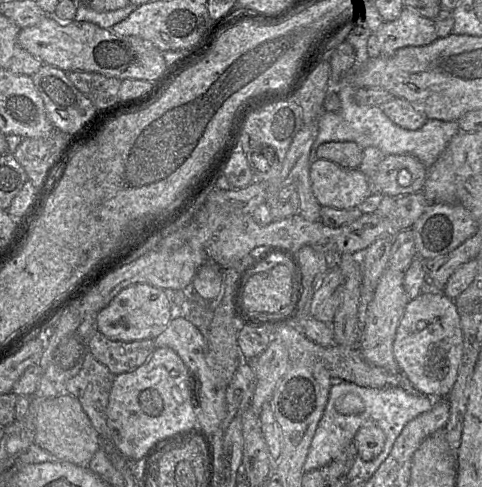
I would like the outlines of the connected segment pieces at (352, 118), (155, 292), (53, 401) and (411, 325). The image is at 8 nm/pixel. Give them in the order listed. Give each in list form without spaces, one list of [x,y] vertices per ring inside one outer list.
[[[339,84],[332,87],[336,89],[340,98],[341,107],[337,112],[323,110],[318,118],[318,134],[310,151],[310,163],[316,157],[317,148],[326,142],[355,142],[362,149],[373,146],[387,155],[410,154],[420,160],[429,168],[447,147],[448,143],[457,133],[460,132],[456,121],[427,120],[426,123],[417,130],[407,130],[394,124],[377,106],[359,105],[355,100],[355,89],[350,84]]]
[[[145,283],[122,289],[96,316],[96,330],[114,341],[154,339],[171,321],[171,301],[167,291]]]
[[[65,393],[52,398],[32,398],[35,419],[34,443],[48,451],[59,461],[79,466],[88,466],[92,457],[101,448],[101,437],[92,426],[80,402]]]
[[[443,292],[421,293],[407,302],[393,341],[400,371],[422,394],[445,398],[453,387],[463,349],[463,332],[453,299]]]

